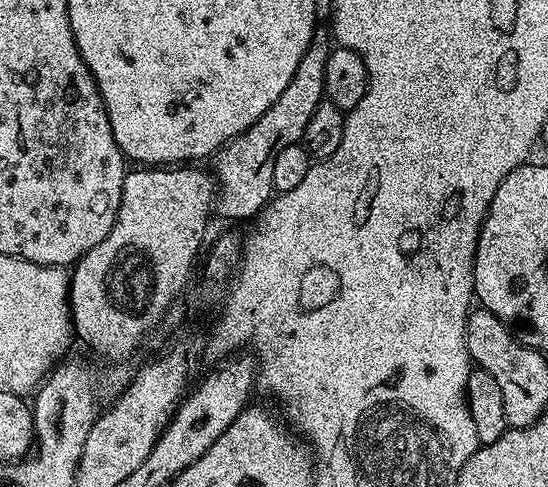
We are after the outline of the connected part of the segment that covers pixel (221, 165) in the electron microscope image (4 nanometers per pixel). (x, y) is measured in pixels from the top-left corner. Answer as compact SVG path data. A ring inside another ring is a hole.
M328 44L310 45L299 67L295 67L295 75L291 83L287 83L283 95L279 95L279 99L275 99L275 103L267 107L264 115L251 123L245 133L240 133L217 150L211 169L219 186L219 213L221 209L223 216L230 217L233 221L248 222L256 218L269 198L274 196L271 175L275 172L275 159L279 151L301 141L303 131L307 131L307 122L311 120L311 115L315 115L315 107L326 100L325 64L329 58L329 50Z

